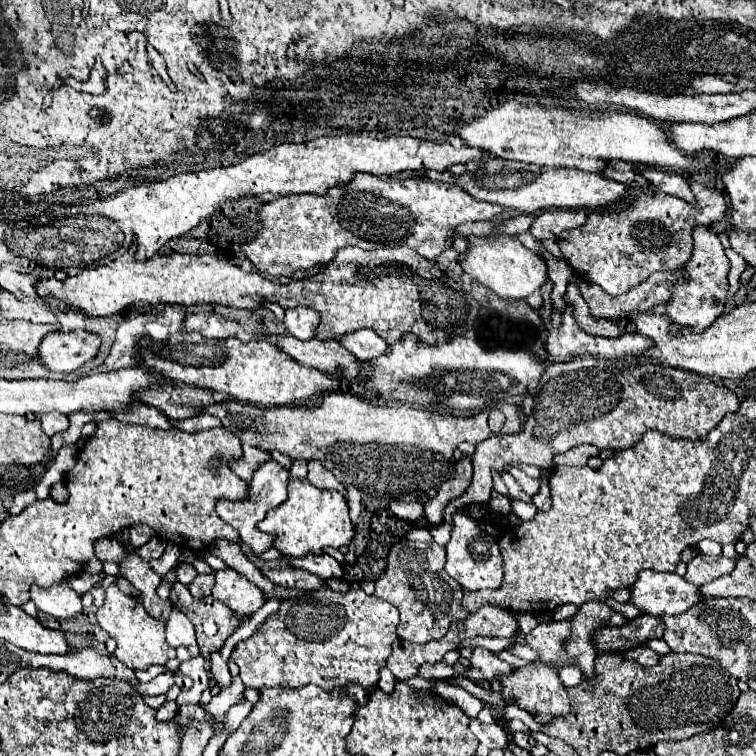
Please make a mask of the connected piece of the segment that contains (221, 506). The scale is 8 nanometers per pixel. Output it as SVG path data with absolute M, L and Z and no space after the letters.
M270 460L270 462L262 464L262 466L254 472L254 478L252 478L252 482L250 482L250 486L248 486L248 488L250 488L250 496L248 496L246 500L242 500L242 502L220 500L220 502L216 504L216 510L218 510L220 518L222 518L226 524L230 524L232 528L236 528L238 534L240 534L240 538L242 538L242 542L244 542L246 546L250 546L256 554L262 554L264 550L268 550L268 548L272 546L272 534L260 532L260 530L256 528L256 524L266 516L266 512L268 512L270 508L276 508L276 506L280 506L280 504L286 500L288 480L290 480L288 470L284 470L276 460Z

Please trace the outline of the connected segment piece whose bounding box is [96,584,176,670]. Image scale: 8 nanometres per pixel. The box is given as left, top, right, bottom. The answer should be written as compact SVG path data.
M116 584L106 588L106 598L96 612L96 620L118 642L114 656L132 670L148 670L152 664L166 664L170 658L176 656L176 650L170 648L164 640L164 624L154 620L144 610L138 598L122 594Z

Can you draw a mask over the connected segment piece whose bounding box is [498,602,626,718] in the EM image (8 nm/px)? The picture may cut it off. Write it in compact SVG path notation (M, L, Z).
M586 602L578 608L578 612L568 620L558 622L542 622L532 632L524 634L524 642L538 652L536 660L526 664L524 668L516 668L510 674L500 674L498 680L502 684L500 696L506 704L516 704L518 708L538 714L538 716L560 716L568 714L572 710L568 688L562 684L558 672L566 666L576 666L586 680L592 680L596 676L594 670L594 658L598 656L596 646L592 642L592 630L598 630L600 626L622 626L626 618L614 610L610 610L604 602Z

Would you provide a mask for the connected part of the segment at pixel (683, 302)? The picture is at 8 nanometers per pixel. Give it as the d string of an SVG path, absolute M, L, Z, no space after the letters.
M698 226L694 230L694 248L690 260L684 264L684 278L672 286L672 298L664 304L666 314L672 322L672 334L682 330L682 326L690 326L692 330L704 332L726 308L728 300L728 274L730 260L724 254L724 246L718 236L710 232L706 226Z

